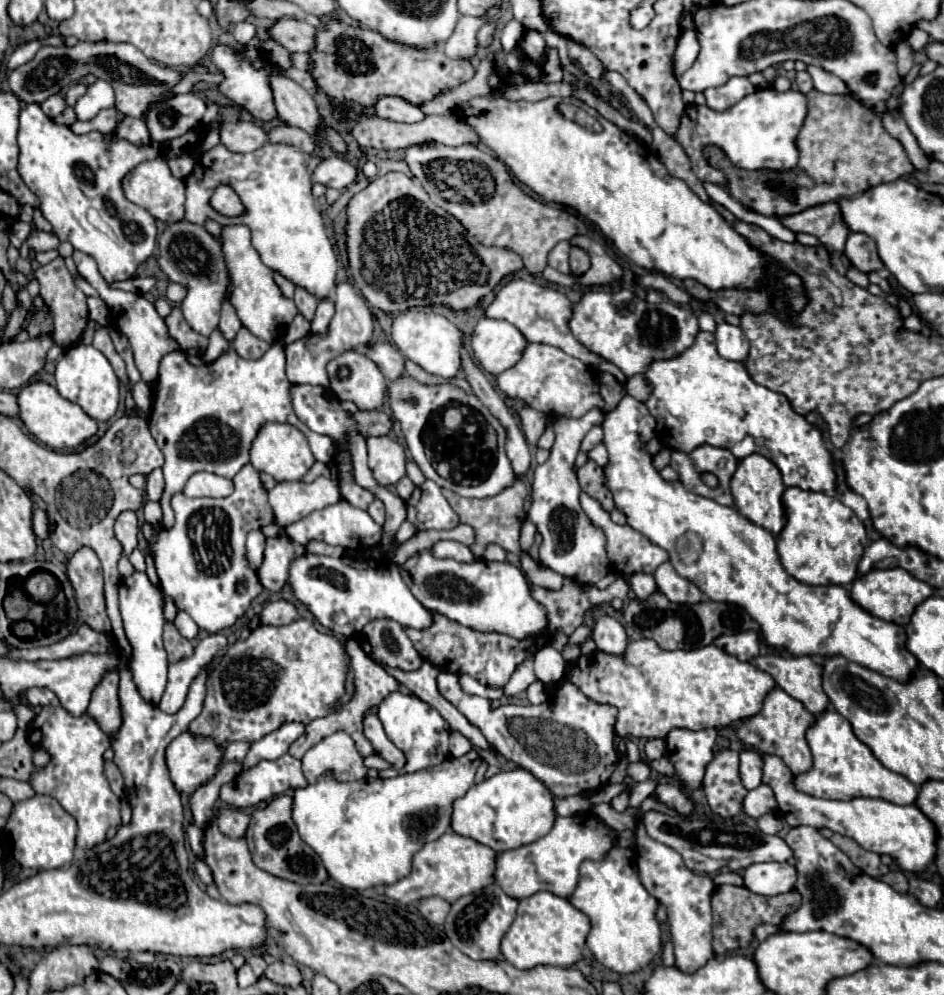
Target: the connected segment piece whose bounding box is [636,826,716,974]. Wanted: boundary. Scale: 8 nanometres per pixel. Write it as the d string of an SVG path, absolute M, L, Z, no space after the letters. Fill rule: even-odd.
M638 826L636 830L638 844L638 872L644 888L666 906L668 910L668 922L670 922L670 934L676 954L676 968L684 974L694 974L700 970L710 958L714 958L712 950L712 910L710 910L710 898L714 892L714 882L710 876L694 874L686 868L682 862L682 856L676 850L670 850L668 846L654 842L644 826Z

